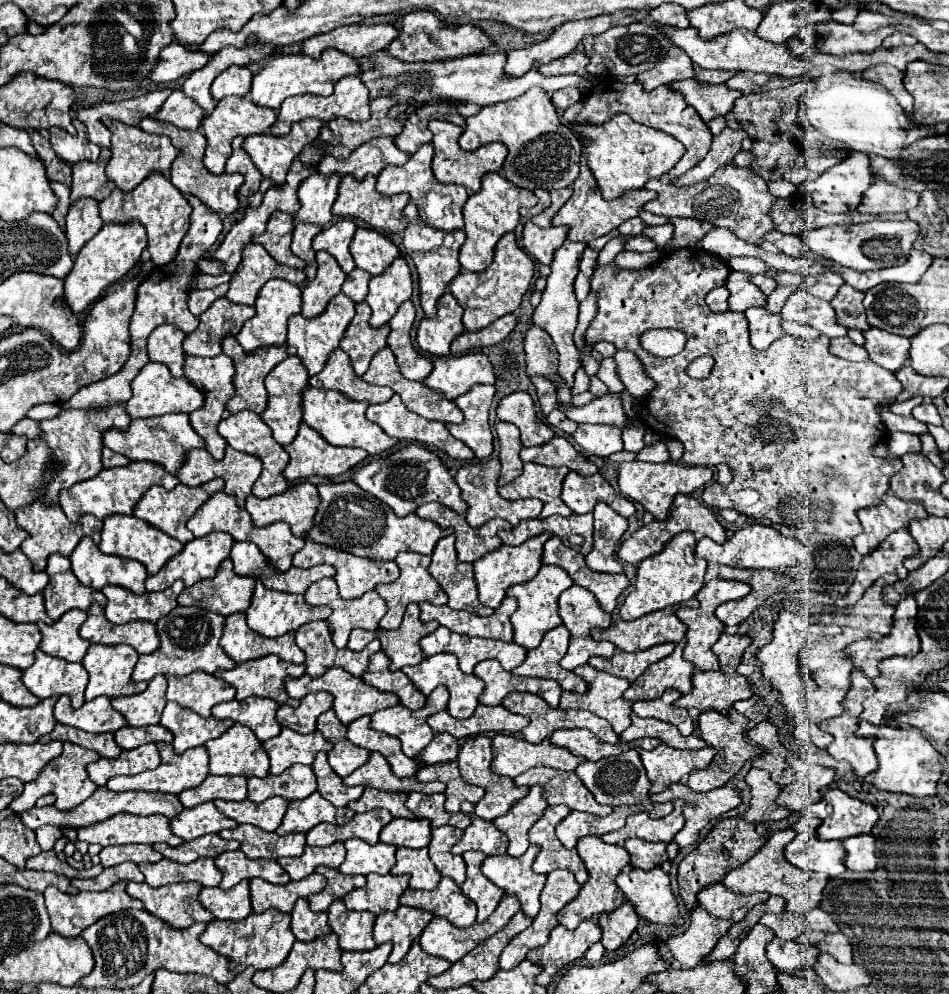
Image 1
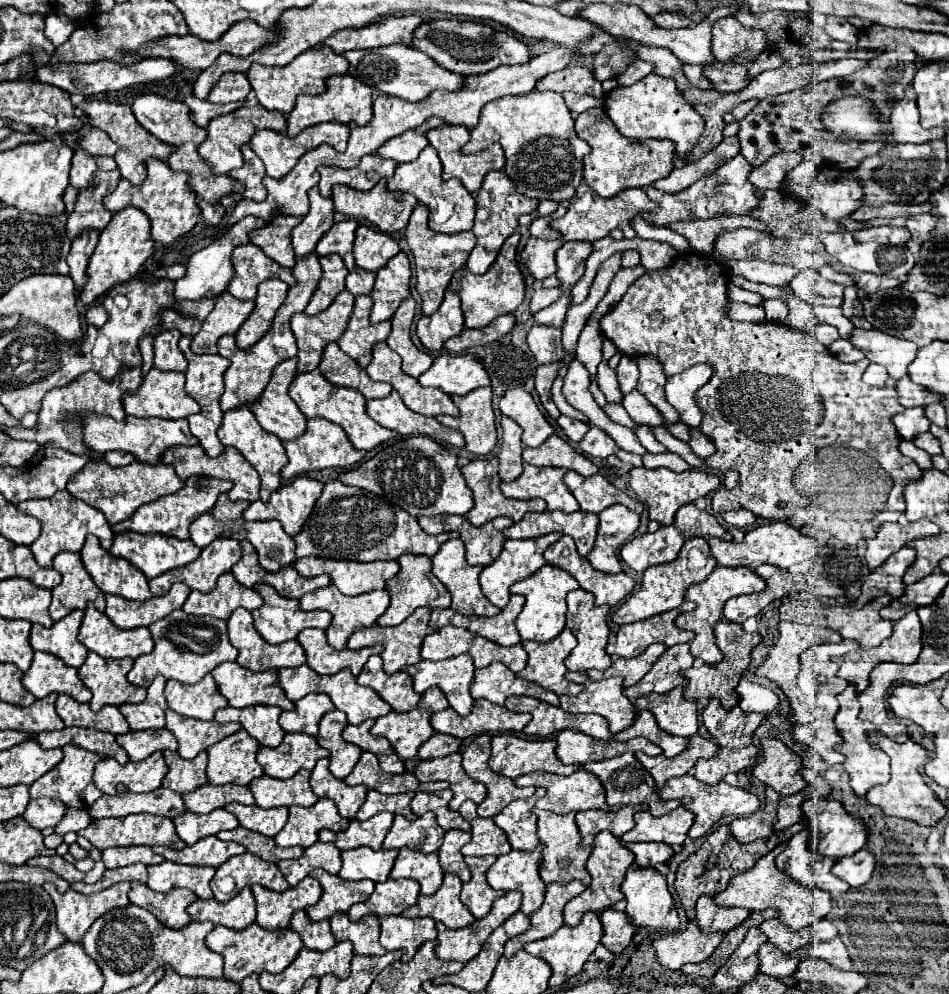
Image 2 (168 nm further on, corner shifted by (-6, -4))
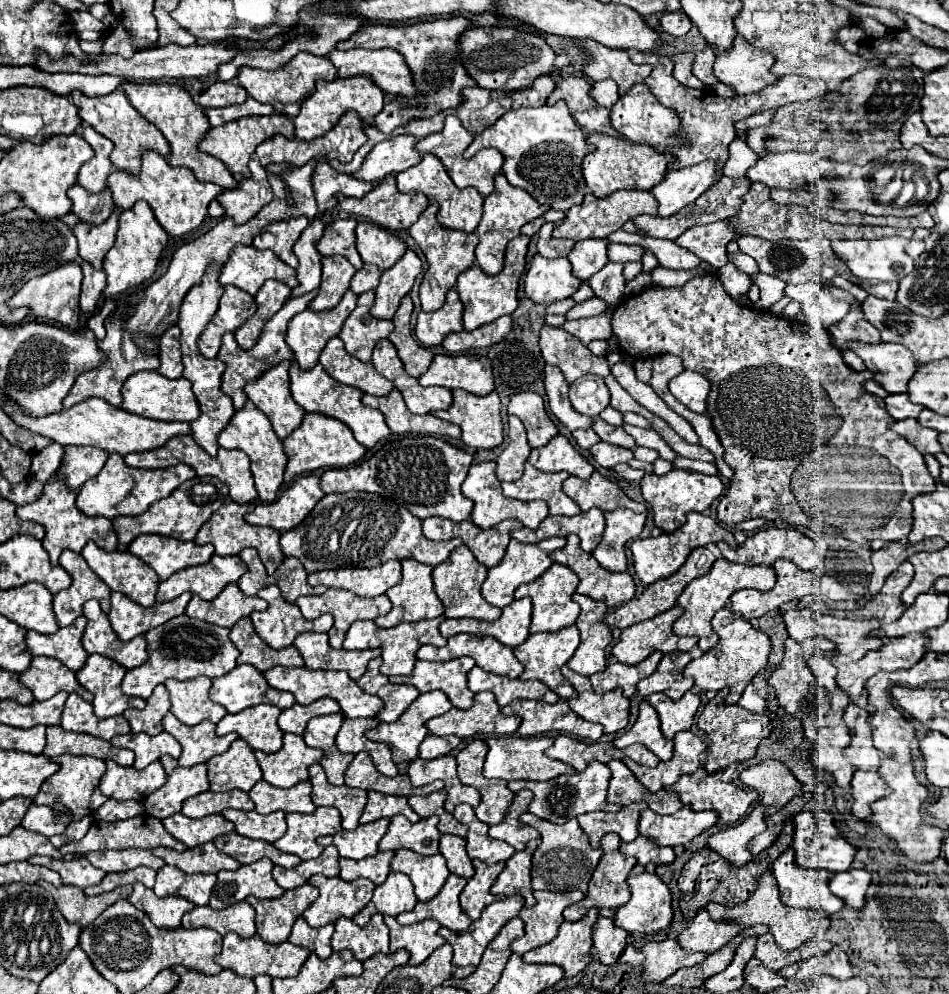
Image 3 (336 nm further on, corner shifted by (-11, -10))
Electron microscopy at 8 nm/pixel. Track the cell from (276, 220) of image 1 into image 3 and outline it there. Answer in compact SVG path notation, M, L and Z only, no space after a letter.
M305 216L271 224L267 230L263 230L263 234L259 234L253 240L253 244L259 244L257 248L273 250L277 258L281 258L291 268L297 268L297 256L293 254L293 244L299 238L299 234L307 228L307 224L309 220Z

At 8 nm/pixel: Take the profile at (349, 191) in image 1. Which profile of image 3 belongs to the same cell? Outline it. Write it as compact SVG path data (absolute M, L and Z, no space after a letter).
M389 174L381 180L381 184L371 190L367 196L363 198L347 198L347 196L339 196L339 206L341 210L345 210L347 214L351 216L357 216L357 218L367 218L371 222L375 222L377 226L381 228L387 228L391 232L397 232L397 230L407 230L417 218L419 214L429 206L429 200L425 194L421 192L409 192L409 194L401 194L395 186L395 174Z

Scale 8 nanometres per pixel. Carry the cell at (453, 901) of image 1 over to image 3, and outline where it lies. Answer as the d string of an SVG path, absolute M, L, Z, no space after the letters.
M451 874L445 882L445 886L441 888L441 894L435 896L429 902L417 902L417 906L411 912L403 912L397 916L399 924L415 924L419 920L427 920L433 918L437 920L441 926L453 930L453 932L463 932L471 926L471 918L467 918L467 914L461 910L459 906L459 894L465 888L467 880L461 876Z

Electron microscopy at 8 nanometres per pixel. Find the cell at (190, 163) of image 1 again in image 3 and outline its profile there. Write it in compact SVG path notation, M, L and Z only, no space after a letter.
M129 82L123 86L123 92L133 102L133 108L147 122L157 126L159 132L167 138L167 142L171 146L171 154L169 154L171 166L187 166L193 170L197 180L213 182L213 184L221 186L223 190L231 190L231 188L239 186L223 162L219 162L217 158L207 156L199 150L199 142L209 132L209 122L207 122L207 116L203 114L203 110L199 106L195 106L191 96L181 86L175 86L175 84L159 84L157 86L157 84L133 84L133 82Z

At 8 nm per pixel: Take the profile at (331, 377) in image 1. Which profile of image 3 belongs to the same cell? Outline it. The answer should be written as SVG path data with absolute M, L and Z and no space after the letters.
M331 338L331 342L327 342L319 362L331 378L335 378L341 384L355 386L365 394L385 396L393 390L391 380L379 376L371 364L365 364L355 356L347 354L339 338Z

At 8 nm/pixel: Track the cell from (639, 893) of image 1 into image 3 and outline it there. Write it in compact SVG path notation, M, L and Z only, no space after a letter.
M637 874L627 878L631 900L617 910L615 924L625 932L653 934L671 926L671 892L657 874Z

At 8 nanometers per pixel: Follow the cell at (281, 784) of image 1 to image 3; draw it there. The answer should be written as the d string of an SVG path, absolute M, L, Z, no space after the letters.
M259 780L251 792L251 800L255 802L255 812L271 814L277 810L283 812L315 812L315 804L311 800L311 782L299 782L293 788L275 788L265 780Z

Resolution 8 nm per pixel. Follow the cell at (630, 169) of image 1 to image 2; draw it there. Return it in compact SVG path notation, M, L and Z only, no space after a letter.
M592 108L576 118L576 134L590 144L590 154L584 156L584 182L602 198L612 198L626 188L644 188L672 172L674 144L670 140L630 140L620 136L612 120L602 108Z

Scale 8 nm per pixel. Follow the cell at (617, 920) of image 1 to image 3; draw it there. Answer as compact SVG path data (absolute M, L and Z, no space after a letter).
M599 918L593 934L593 946L599 952L599 960L603 964L615 964L627 944L627 932L617 928L611 918Z

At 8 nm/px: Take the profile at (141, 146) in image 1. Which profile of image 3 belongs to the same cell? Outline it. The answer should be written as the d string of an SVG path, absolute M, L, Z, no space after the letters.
M115 90L115 94L109 96L97 96L97 98L89 98L85 94L71 94L73 104L79 108L79 116L83 122L87 122L89 126L93 126L99 134L103 134L105 138L109 138L115 144L115 150L111 154L111 162L115 164L115 168L125 170L129 174L139 174L141 172L141 156L147 150L155 150L161 156L169 154L169 142L163 138L163 134L149 124L127 100L127 96L123 94L123 90Z

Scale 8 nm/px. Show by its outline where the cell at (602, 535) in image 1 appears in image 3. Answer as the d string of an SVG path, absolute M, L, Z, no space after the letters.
M619 508L605 514L605 532L595 548L595 560L609 572L623 572L627 570L627 544L635 540L643 526L645 514L637 514L627 508Z

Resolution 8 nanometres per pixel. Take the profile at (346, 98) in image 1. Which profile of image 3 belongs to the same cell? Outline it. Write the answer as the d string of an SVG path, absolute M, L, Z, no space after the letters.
M353 76L353 78L337 78L337 80L319 80L317 82L317 90L301 104L301 112L295 118L295 136L299 140L313 140L317 136L323 136L325 132L329 132L339 118L347 112L347 110L355 110L359 114L361 120L371 120L375 118L381 108L383 108L383 92L379 88L373 86L373 82L367 76Z

